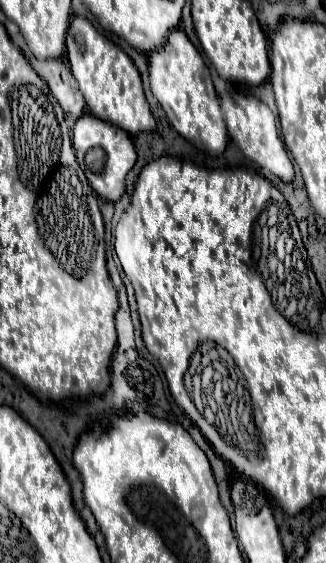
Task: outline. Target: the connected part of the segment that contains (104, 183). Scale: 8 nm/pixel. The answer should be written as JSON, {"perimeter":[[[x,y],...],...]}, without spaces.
{"perimeter":[[[85,115],[85,117],[77,119],[71,139],[73,139],[73,149],[77,155],[77,161],[79,161],[81,169],[85,171],[87,181],[93,187],[93,191],[101,199],[115,203],[125,193],[125,177],[137,161],[137,153],[135,153],[135,147],[129,139],[129,135],[123,129],[109,125],[107,121],[101,121],[93,115]]]}

